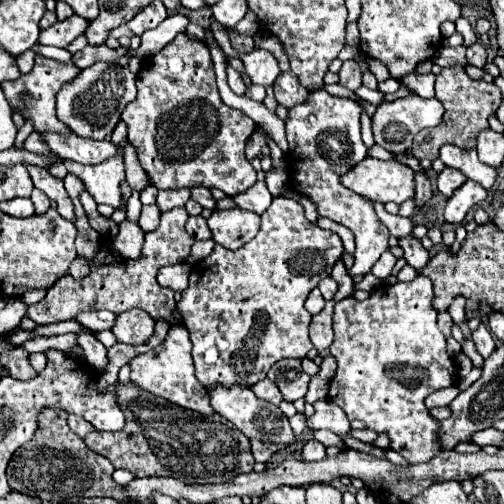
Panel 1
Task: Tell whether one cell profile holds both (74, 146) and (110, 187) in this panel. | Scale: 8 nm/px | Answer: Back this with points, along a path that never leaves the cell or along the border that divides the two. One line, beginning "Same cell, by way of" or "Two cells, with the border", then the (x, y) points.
Two cells, with the border (62, 160), (70, 159), (80, 164), (96, 165), (104, 160), (109, 160), (109, 157), (116, 157), (119, 145)

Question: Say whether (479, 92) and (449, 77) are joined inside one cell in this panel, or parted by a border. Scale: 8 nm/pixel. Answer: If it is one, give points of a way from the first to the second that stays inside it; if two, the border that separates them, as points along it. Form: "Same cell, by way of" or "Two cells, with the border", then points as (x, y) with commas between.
Same cell, by way of (458, 95)

